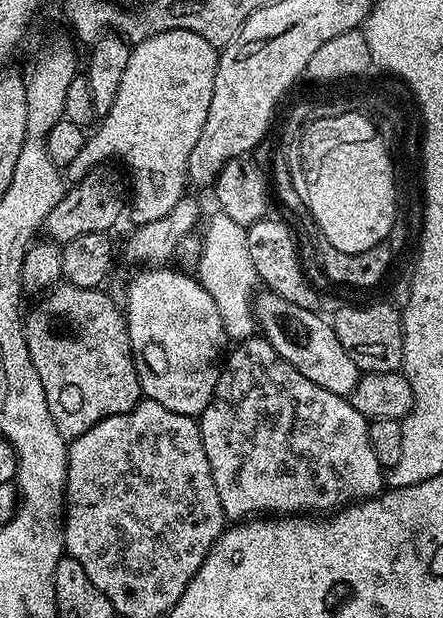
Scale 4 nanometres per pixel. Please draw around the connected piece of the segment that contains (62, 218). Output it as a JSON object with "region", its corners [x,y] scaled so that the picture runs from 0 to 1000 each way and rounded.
{"region":[[[217,267],[185,291],[172,293],[144,312],[138,327],[113,341],[97,367],[99,380],[117,393],[147,396],[187,379],[253,374],[253,367],[266,359],[275,343],[280,348],[287,330],[287,312],[282,314],[284,293],[275,291],[271,282],[253,267]]]}

